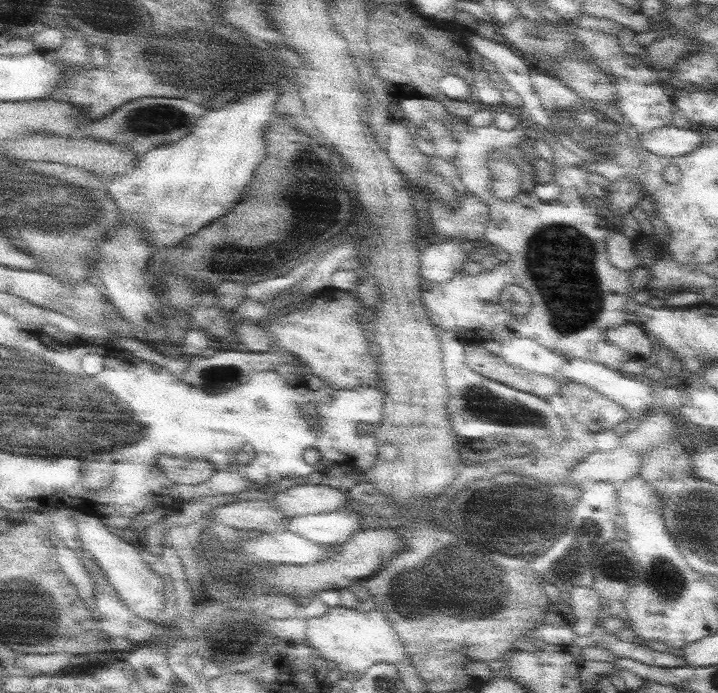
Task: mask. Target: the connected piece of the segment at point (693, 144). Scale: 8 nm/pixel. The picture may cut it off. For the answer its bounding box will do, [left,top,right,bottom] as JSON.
[638,124,702,158]

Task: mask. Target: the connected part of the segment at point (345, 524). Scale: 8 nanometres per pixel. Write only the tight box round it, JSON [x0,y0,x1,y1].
[286,507,362,545]

